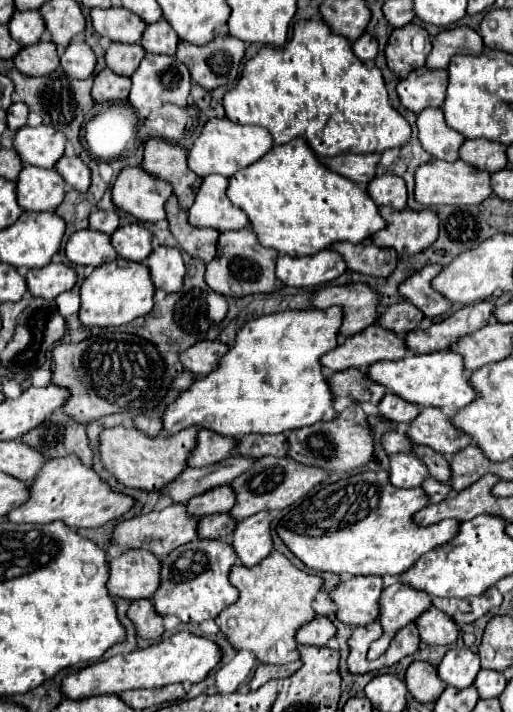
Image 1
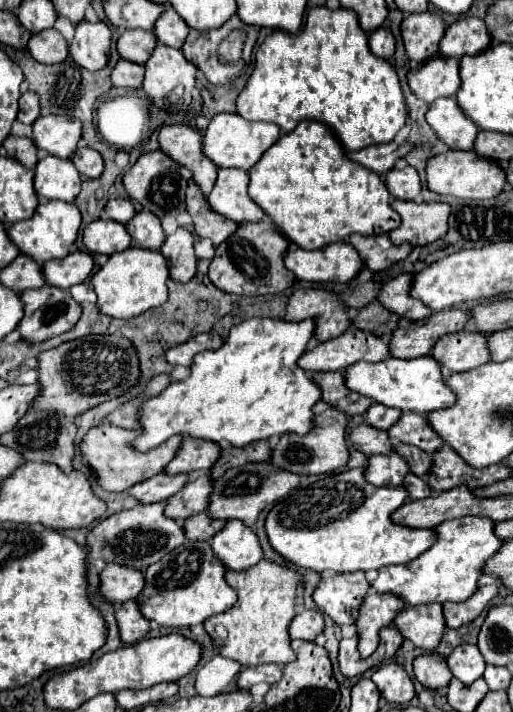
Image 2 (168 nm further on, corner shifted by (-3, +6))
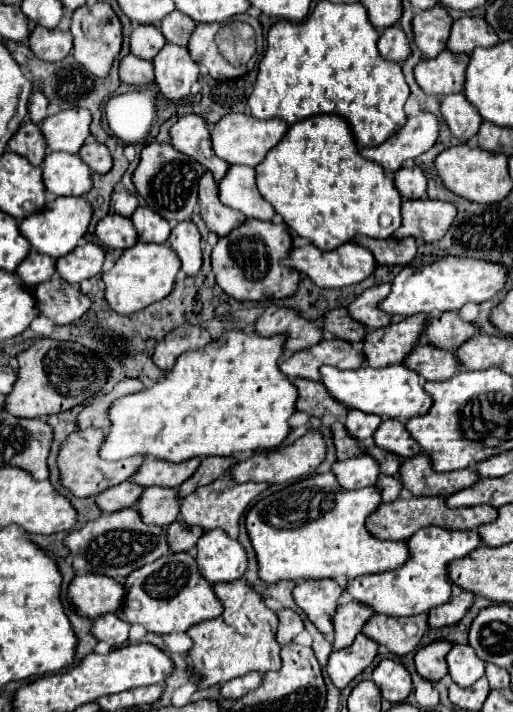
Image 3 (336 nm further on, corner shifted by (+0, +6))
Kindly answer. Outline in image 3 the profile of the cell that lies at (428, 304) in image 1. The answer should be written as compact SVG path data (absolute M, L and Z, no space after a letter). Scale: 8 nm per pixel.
M390 283L378 285L378 287L370 287L366 289L360 297L356 297L350 305L348 305L348 315L362 323L366 329L380 329L390 325L390 317L386 313L380 313L376 309L376 305L390 293Z

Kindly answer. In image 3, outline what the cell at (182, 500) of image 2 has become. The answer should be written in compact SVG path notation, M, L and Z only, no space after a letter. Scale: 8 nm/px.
M144 489L136 503L138 515L146 525L160 525L168 527L172 521L178 519L178 497L176 489Z

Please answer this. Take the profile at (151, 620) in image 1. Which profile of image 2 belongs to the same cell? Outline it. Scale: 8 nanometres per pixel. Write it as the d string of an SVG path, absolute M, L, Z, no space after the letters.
M127 601L127 603L123 603L121 609L117 609L115 617L117 617L117 621L119 621L121 641L127 643L127 645L137 643L139 639L143 639L143 637L149 633L151 621L141 615L137 601Z

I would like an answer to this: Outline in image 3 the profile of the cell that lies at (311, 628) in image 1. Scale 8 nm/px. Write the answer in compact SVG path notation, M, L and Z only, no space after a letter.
M280 609L276 611L278 615L278 629L276 629L276 641L280 645L286 645L296 633L304 631L302 619L292 611L292 609Z

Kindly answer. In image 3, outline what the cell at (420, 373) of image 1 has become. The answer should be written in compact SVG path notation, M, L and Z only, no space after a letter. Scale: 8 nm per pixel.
M322 365L320 383L338 403L346 405L348 409L372 413L382 419L398 419L402 423L416 415L424 415L432 405L432 399L428 397L428 393L424 393L420 385L420 377L410 369L404 369L404 365L390 365L384 369L372 369L368 365L362 365L362 369L354 371L340 371L336 367Z

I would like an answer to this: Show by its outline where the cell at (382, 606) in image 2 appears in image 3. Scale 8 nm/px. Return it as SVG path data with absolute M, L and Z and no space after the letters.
M350 601L342 607L338 607L332 617L332 625L334 625L332 647L344 649L344 647L352 645L354 637L360 633L362 625L364 625L364 621L368 621L368 617L372 617L372 613L368 613L368 609L364 609L362 605L356 605L356 601Z

